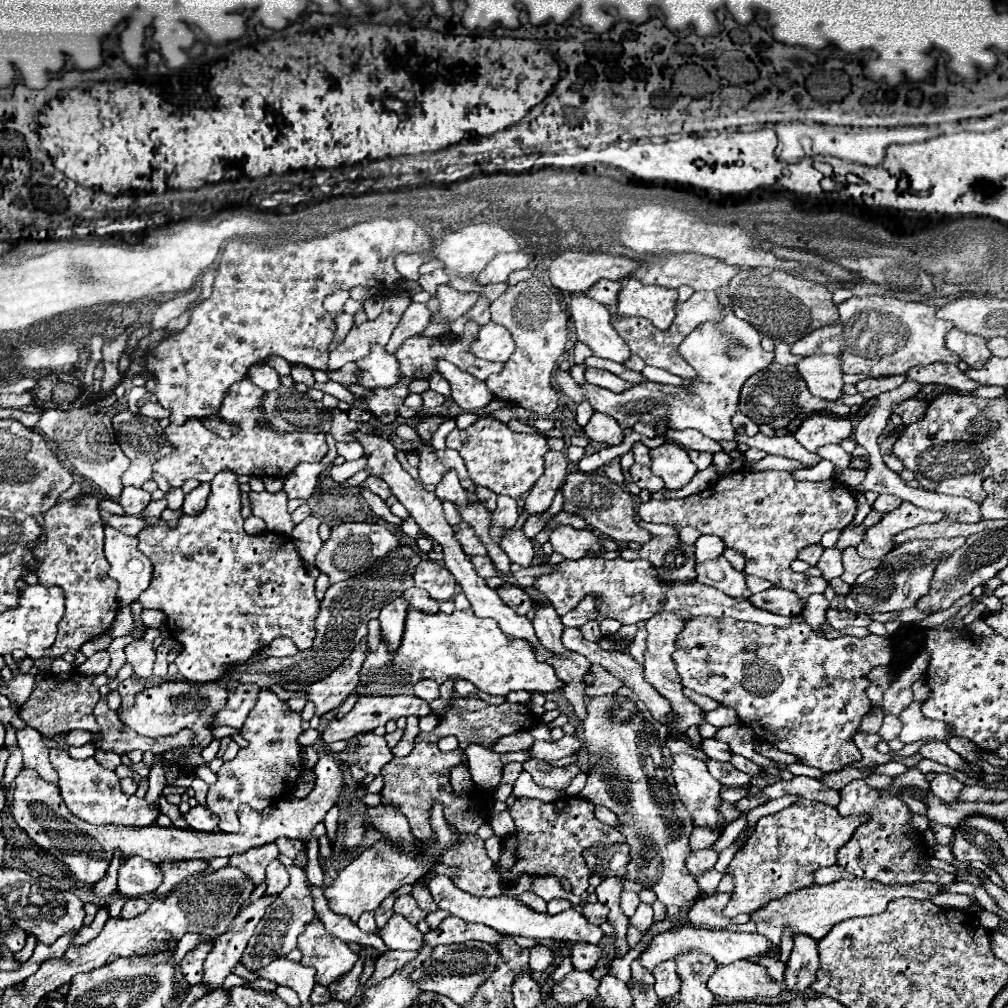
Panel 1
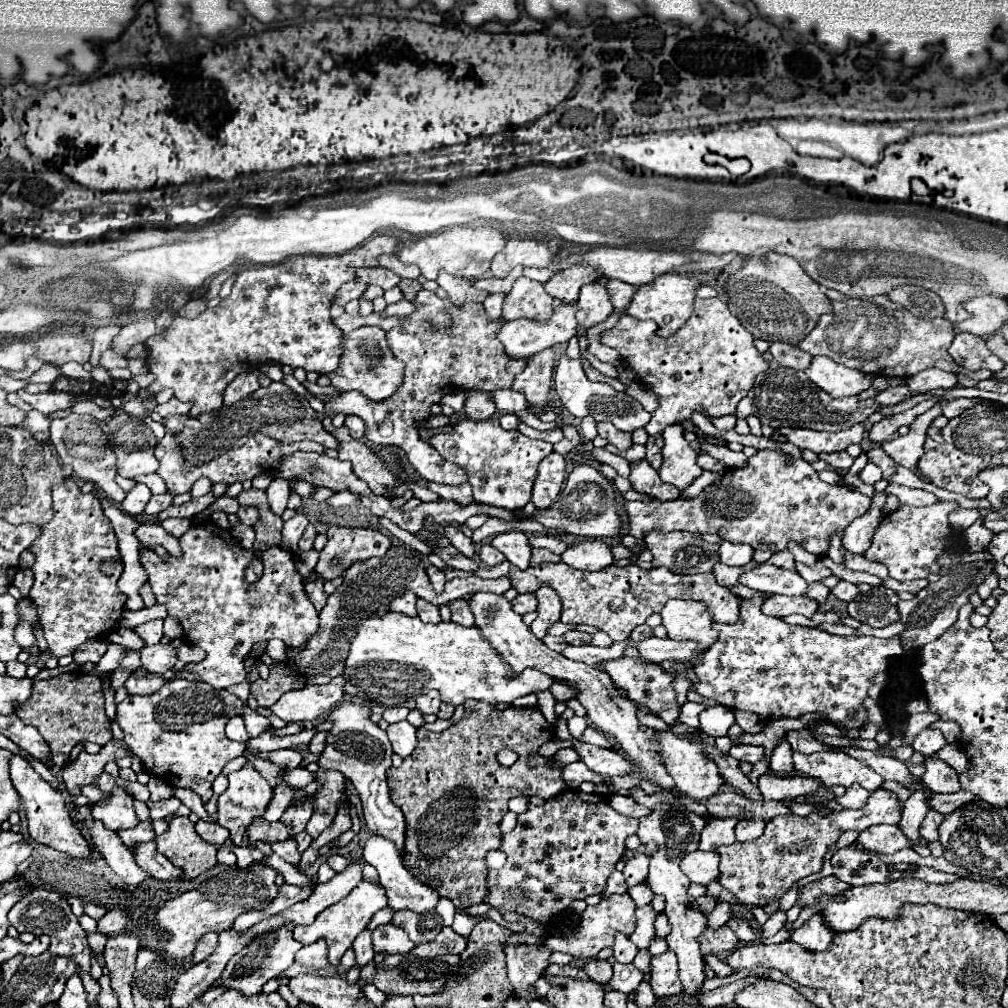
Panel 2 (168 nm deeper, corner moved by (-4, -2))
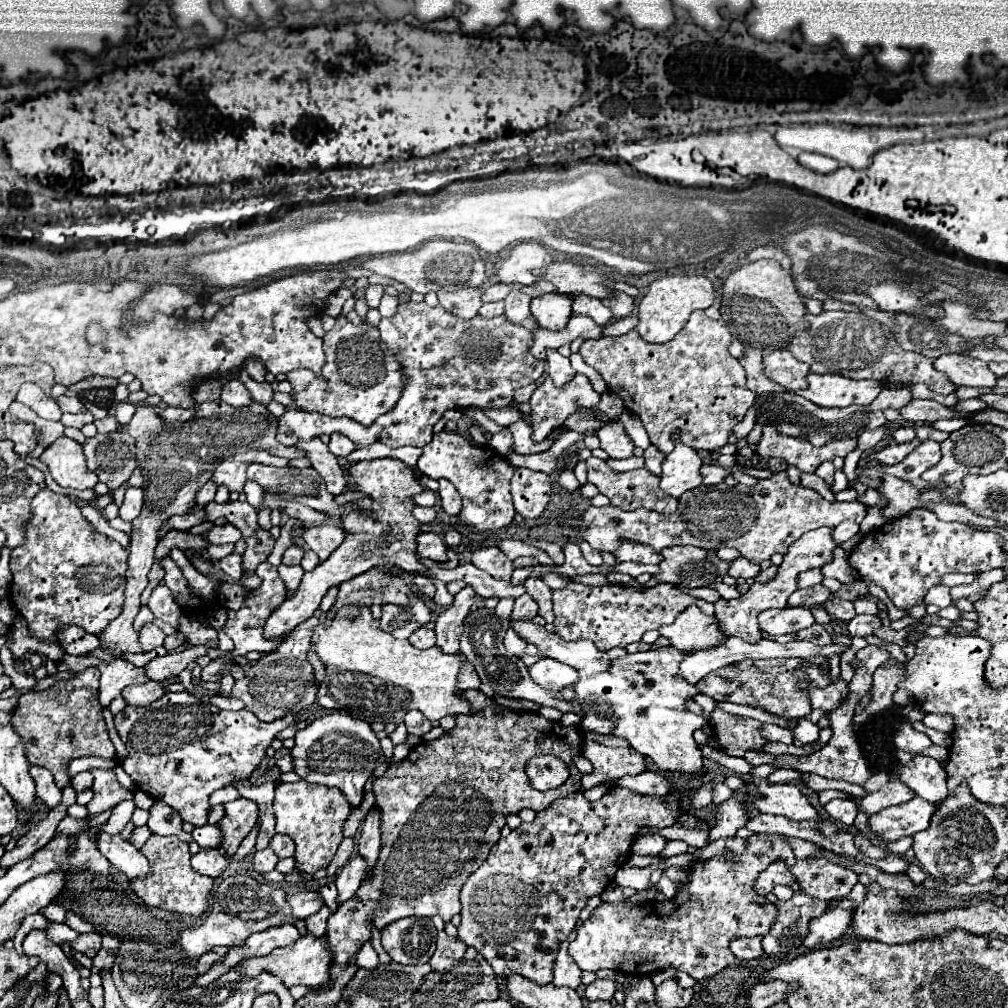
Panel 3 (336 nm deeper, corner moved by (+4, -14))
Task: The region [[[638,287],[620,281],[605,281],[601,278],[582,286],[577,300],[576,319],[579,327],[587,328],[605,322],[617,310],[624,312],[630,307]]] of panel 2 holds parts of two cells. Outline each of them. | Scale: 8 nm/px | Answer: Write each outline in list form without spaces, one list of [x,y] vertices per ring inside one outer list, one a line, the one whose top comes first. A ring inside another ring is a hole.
[[[601,278],[580,289],[577,300],[579,309],[575,314],[579,327],[587,330],[587,328],[605,322],[608,316],[615,311],[606,284],[607,281]]]
[[[607,281],[607,290],[615,310],[624,312],[630,307],[638,287],[620,281]]]

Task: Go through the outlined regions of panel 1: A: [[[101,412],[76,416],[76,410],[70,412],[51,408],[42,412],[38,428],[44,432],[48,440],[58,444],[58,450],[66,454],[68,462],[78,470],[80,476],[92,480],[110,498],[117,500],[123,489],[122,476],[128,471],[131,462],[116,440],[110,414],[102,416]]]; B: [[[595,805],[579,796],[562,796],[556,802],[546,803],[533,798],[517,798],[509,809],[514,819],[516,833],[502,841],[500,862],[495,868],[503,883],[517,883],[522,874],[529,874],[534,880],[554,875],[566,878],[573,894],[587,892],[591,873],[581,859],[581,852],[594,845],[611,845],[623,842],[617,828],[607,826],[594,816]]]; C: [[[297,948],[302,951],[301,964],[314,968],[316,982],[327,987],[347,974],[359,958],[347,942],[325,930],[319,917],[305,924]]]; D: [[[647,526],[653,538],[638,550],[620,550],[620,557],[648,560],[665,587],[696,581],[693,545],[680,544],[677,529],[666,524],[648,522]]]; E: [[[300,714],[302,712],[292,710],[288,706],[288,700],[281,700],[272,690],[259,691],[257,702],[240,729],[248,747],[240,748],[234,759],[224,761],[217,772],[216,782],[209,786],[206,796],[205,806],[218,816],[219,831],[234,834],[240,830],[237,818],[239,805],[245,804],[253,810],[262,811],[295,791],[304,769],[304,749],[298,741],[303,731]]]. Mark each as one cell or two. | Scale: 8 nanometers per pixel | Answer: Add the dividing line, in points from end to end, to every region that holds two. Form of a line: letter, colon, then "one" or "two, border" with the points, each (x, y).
A: one
B: one
C: one
D: one
E: one

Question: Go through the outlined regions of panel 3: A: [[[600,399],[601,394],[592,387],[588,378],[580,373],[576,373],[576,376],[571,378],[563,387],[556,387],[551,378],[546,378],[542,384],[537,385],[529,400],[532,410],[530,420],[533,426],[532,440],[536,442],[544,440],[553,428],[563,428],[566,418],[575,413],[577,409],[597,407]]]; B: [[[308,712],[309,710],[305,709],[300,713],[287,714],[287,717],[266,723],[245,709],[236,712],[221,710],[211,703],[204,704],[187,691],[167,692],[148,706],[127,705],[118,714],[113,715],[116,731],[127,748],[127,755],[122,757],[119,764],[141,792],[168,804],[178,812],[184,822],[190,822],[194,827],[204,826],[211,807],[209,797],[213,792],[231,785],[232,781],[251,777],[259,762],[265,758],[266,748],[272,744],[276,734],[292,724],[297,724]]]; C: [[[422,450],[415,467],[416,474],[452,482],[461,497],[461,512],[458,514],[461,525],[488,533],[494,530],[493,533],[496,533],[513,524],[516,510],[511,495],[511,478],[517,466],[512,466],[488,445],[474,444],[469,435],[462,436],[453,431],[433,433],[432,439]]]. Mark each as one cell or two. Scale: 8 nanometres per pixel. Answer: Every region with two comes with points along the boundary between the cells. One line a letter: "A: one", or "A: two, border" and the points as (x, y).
A: one
B: one
C: one

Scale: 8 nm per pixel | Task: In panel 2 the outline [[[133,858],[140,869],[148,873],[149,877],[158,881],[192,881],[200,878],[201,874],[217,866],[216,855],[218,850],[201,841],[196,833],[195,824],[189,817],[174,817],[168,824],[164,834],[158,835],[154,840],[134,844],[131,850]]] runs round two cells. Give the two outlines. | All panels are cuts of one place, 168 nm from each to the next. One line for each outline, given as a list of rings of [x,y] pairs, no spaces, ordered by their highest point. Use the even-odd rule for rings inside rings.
[[[174,817],[164,834],[155,838],[157,850],[180,869],[179,881],[192,881],[217,866],[218,850],[201,841],[189,817]]]
[[[155,839],[134,844],[131,852],[136,864],[148,873],[149,877],[158,881],[179,881],[180,869],[172,865],[164,854],[157,850]]]

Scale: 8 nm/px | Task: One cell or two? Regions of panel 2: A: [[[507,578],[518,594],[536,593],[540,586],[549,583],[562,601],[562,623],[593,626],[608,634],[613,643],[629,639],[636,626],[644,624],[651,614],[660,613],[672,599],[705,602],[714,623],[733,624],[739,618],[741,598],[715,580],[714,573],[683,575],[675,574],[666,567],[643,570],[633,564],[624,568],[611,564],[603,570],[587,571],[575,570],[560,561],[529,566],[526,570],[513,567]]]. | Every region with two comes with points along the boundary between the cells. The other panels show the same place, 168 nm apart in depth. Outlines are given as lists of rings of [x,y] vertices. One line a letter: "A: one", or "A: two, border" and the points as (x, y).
A: one

